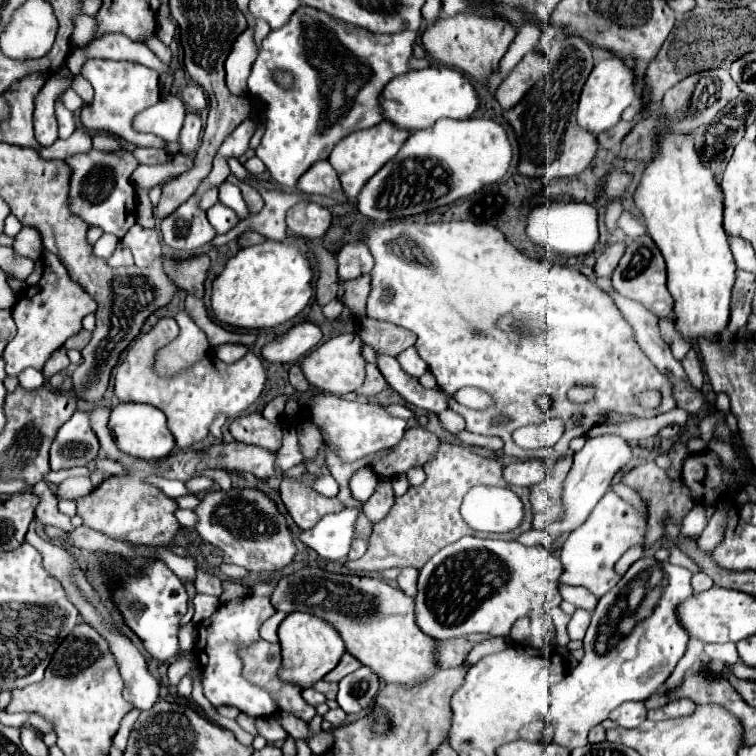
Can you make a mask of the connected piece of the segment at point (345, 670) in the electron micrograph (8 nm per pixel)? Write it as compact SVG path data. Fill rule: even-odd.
M345 652L343 654L343 658L339 660L339 664L323 678L323 680L327 680L327 682L341 682L347 674L351 674L351 672L355 672L355 670L359 670L363 664L353 656L353 654L349 654L349 652Z

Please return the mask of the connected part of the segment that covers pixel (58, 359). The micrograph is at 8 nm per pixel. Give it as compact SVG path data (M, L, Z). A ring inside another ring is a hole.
M59 348L57 352L53 352L53 356L47 360L47 364L45 364L45 368L43 368L43 376L45 376L45 380L49 380L53 374L65 370L67 366L69 366L67 352L65 352L65 348Z

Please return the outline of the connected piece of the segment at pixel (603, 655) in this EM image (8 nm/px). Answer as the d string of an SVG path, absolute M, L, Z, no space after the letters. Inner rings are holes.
M651 556L639 558L621 578L621 584L617 584L613 590L609 590L597 604L593 612L593 620L589 624L589 630L585 634L585 656L583 660L567 674L567 678L553 688L553 708L547 720L553 726L553 740L559 746L565 748L577 748L585 746L587 732L591 726L603 722L609 718L609 712L617 708L623 702L643 702L653 692L657 692L665 680L671 676L673 668L685 654L687 646L687 632L677 624L675 608L681 604L681 600L689 598L693 594L691 590L691 572L681 566L673 566L669 562L657 562Z

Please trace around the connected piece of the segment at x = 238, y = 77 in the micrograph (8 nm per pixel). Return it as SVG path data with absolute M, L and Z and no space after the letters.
M247 28L233 44L231 54L225 60L225 82L231 94L247 96L247 78L251 74L253 60L257 58L257 46L253 42L253 32Z

